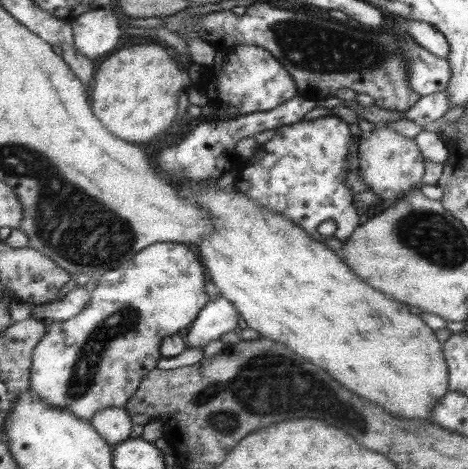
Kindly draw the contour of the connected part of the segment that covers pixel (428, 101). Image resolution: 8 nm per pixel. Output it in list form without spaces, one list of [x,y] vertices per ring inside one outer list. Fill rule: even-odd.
[[[435,91],[429,95],[420,96],[420,98],[403,112],[403,119],[413,121],[415,125],[427,125],[435,119],[440,119],[441,115],[449,109],[449,99],[445,91]]]

